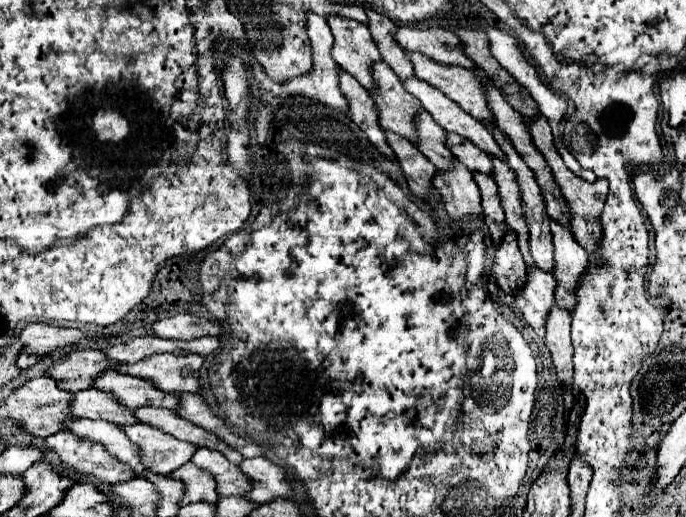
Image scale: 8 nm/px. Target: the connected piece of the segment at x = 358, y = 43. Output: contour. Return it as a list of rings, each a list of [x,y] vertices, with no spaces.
[[[329,16],[327,20],[335,36],[335,46],[331,50],[333,58],[363,88],[375,90],[377,86],[373,80],[373,64],[383,58],[369,28],[365,24],[357,24],[355,20],[345,20],[339,16]]]

